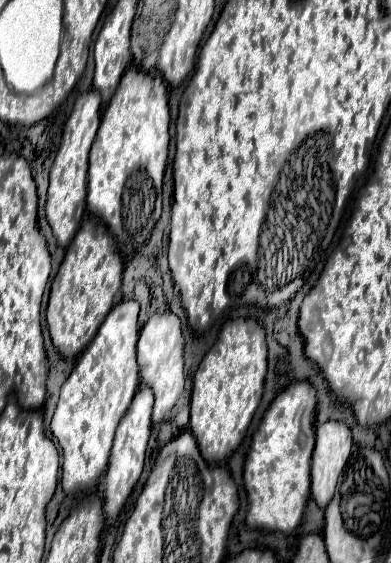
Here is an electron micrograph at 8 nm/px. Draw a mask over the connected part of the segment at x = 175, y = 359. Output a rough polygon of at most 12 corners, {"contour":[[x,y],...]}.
{"contour":[[155,313],[137,341],[141,381],[153,389],[153,423],[183,385],[179,317]]}

